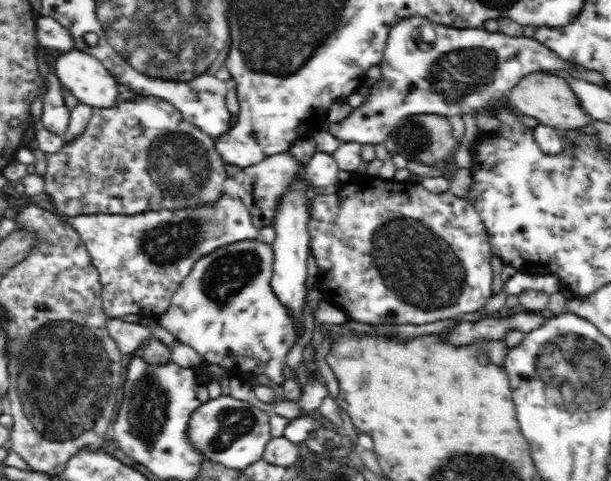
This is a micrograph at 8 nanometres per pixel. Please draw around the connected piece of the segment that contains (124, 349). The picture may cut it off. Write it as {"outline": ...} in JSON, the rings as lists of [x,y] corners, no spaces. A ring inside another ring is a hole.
{"outline":[[[107,316],[106,329],[110,337],[114,339],[122,354],[138,352],[142,344],[152,337],[153,330],[158,326],[155,318],[149,318],[145,323],[124,322],[121,319],[114,319]]]}

